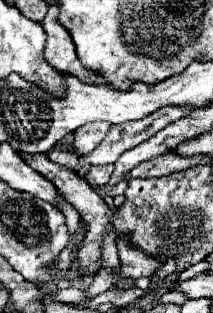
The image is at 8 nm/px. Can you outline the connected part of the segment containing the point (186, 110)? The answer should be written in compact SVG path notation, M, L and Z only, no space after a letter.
M164 106L164 108L148 114L148 118L114 124L110 128L110 132L106 134L104 142L100 142L100 146L96 146L96 150L92 150L88 156L82 156L74 170L78 170L84 164L110 164L110 162L116 162L116 158L124 150L130 150L130 148L138 146L146 138L152 138L162 128L166 128L168 124L176 122L178 118L182 118L182 116L186 116L194 110L196 110L196 106Z

